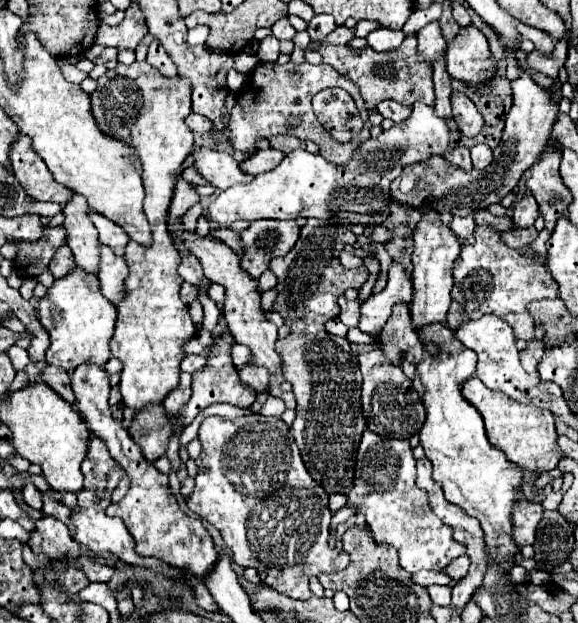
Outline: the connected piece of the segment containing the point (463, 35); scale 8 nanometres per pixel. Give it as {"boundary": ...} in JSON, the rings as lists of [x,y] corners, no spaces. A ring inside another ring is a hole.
{"boundary":[[[473,24],[459,28],[459,34],[445,50],[445,60],[447,72],[473,88],[481,88],[495,74],[495,58],[489,52],[487,38]]]}

